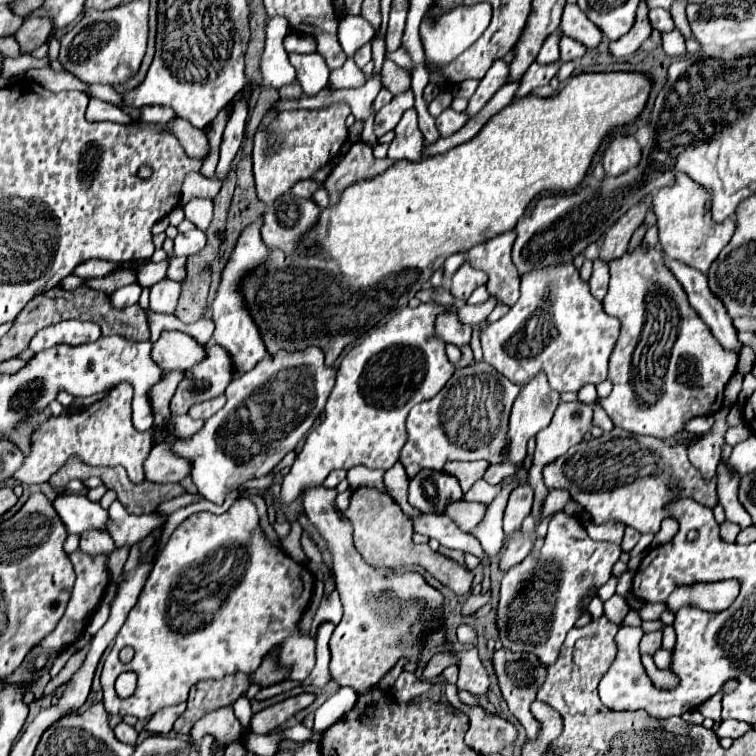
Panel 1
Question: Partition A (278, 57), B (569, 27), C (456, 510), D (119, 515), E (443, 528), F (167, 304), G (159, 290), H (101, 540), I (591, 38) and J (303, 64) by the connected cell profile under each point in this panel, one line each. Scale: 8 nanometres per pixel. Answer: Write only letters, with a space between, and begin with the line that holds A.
A
B I
C
D
E
F G
H
J

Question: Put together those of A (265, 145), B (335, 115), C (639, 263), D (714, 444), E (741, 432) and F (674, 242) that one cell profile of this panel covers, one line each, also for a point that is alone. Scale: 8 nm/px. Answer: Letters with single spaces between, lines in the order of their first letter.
A B
C
D
E
F

